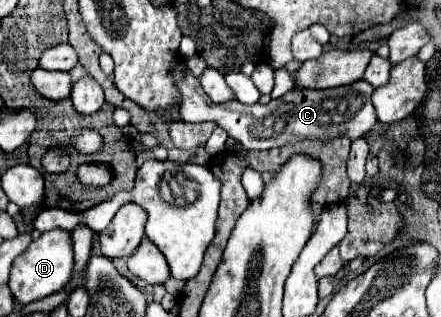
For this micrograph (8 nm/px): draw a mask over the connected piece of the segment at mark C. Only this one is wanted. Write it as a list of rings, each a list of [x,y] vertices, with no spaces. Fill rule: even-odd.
[[[186,62],[174,66],[170,70],[170,76],[174,78],[174,84],[180,90],[180,106],[178,106],[178,110],[180,110],[180,118],[184,122],[216,122],[220,128],[224,128],[228,132],[228,136],[232,136],[234,140],[244,144],[248,150],[270,150],[274,146],[294,144],[294,142],[300,142],[304,138],[310,138],[310,140],[314,140],[314,138],[316,140],[330,140],[330,138],[338,138],[338,136],[348,136],[350,140],[356,140],[356,138],[362,138],[364,134],[368,134],[374,128],[374,124],[378,122],[374,104],[370,100],[374,88],[366,80],[358,80],[354,84],[328,88],[328,90],[290,90],[282,98],[272,100],[268,106],[260,106],[260,104],[244,106],[238,100],[226,102],[226,104],[210,102],[206,98],[204,90],[200,88],[196,76],[188,70]]]

